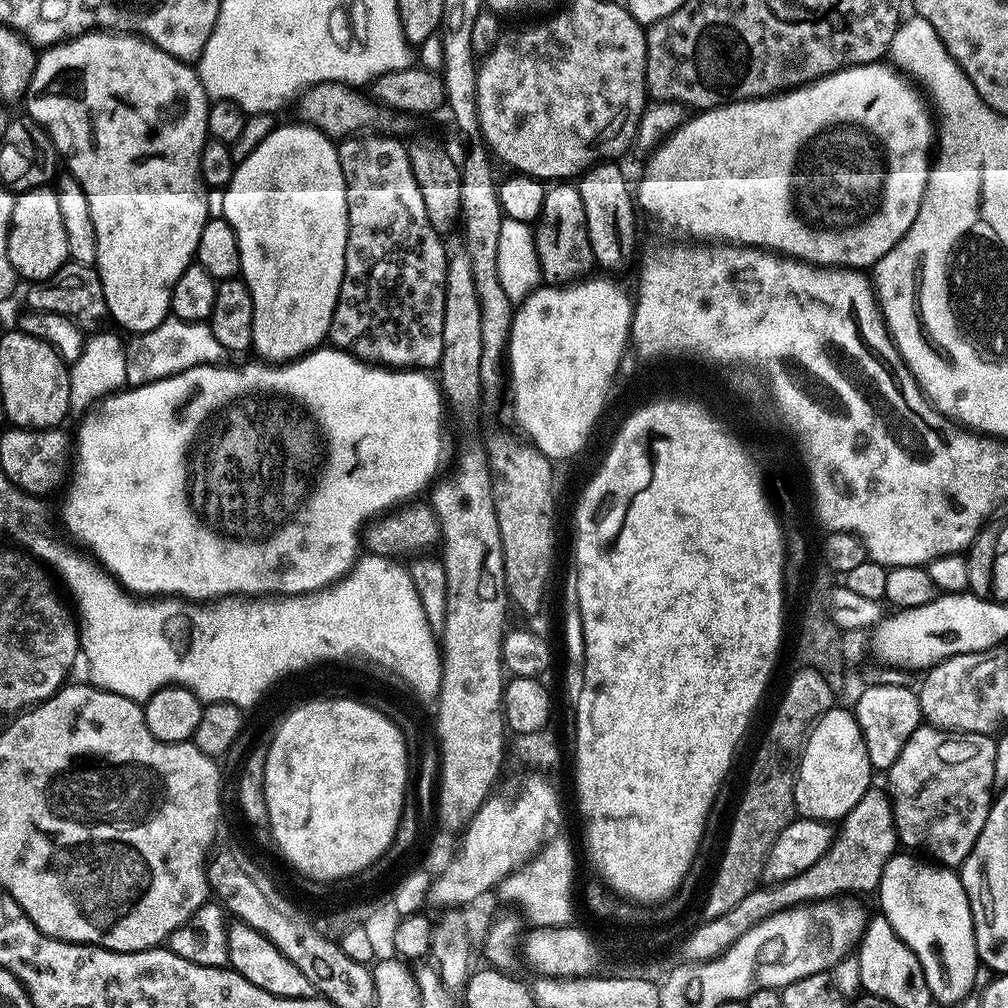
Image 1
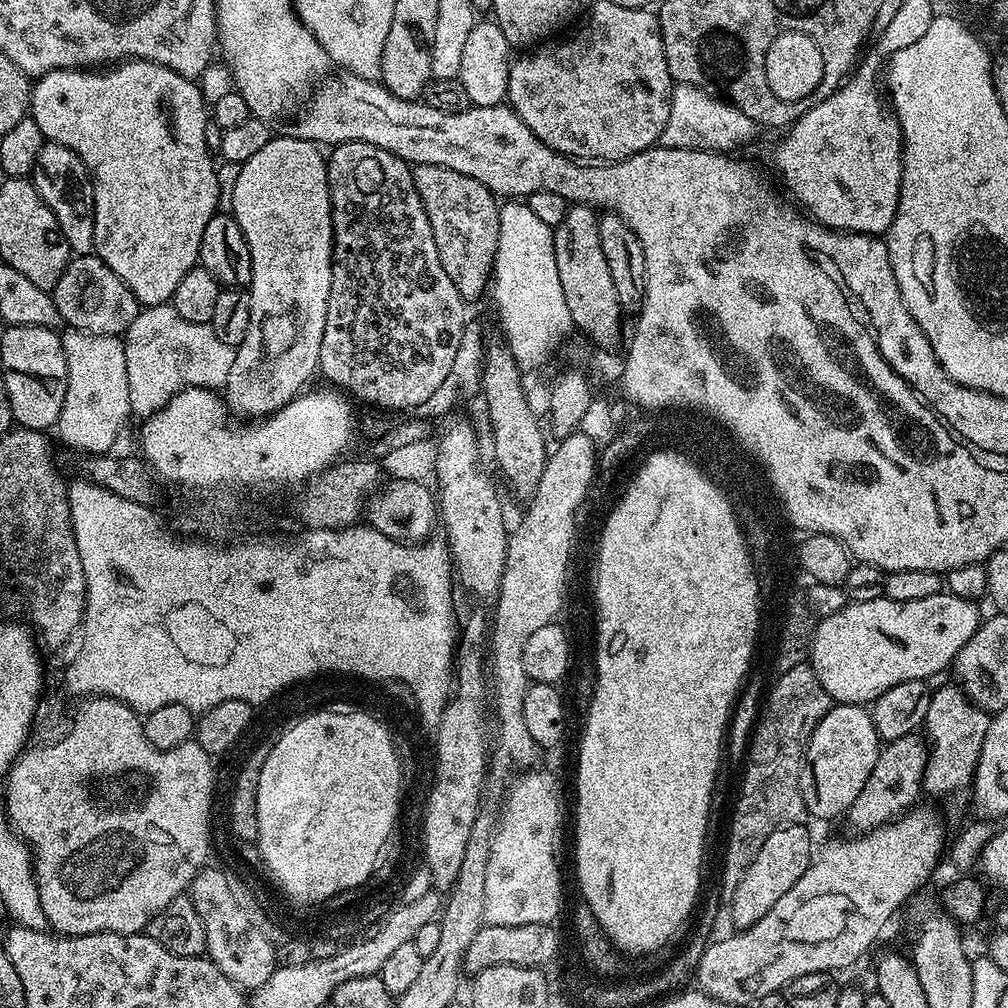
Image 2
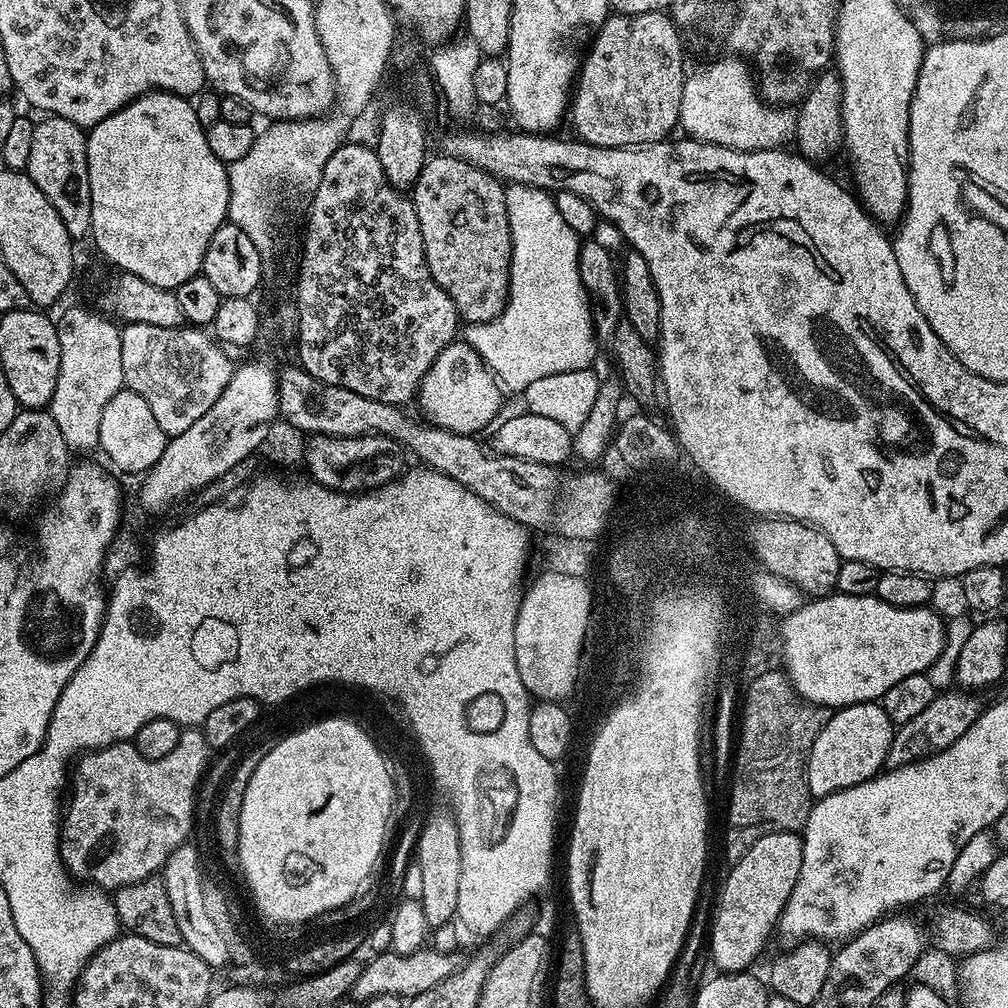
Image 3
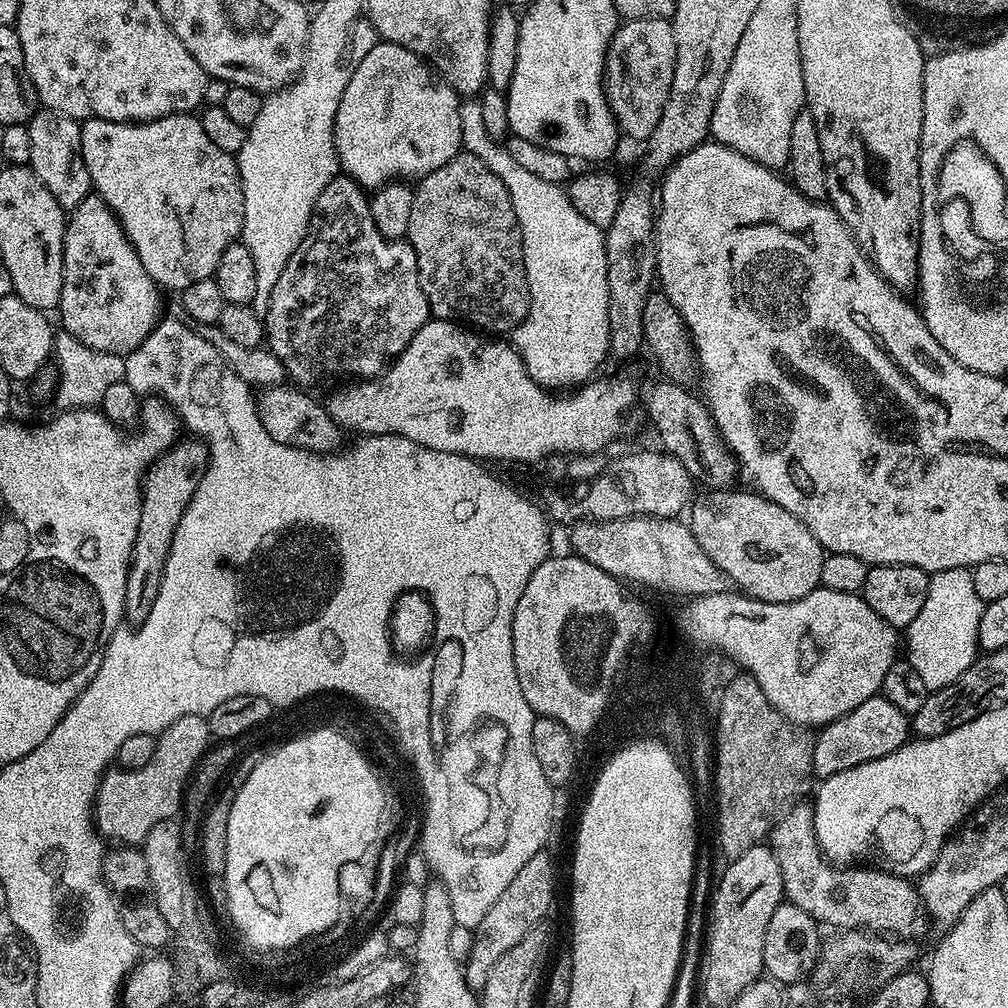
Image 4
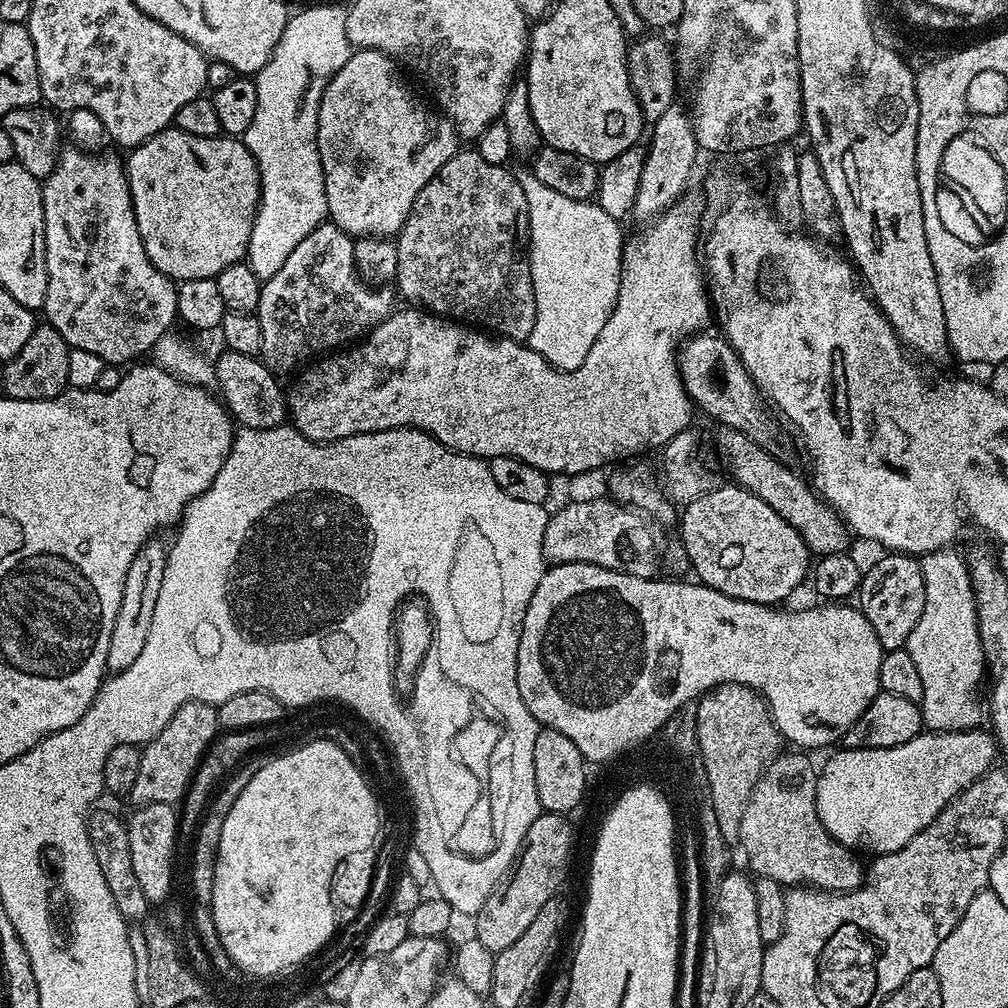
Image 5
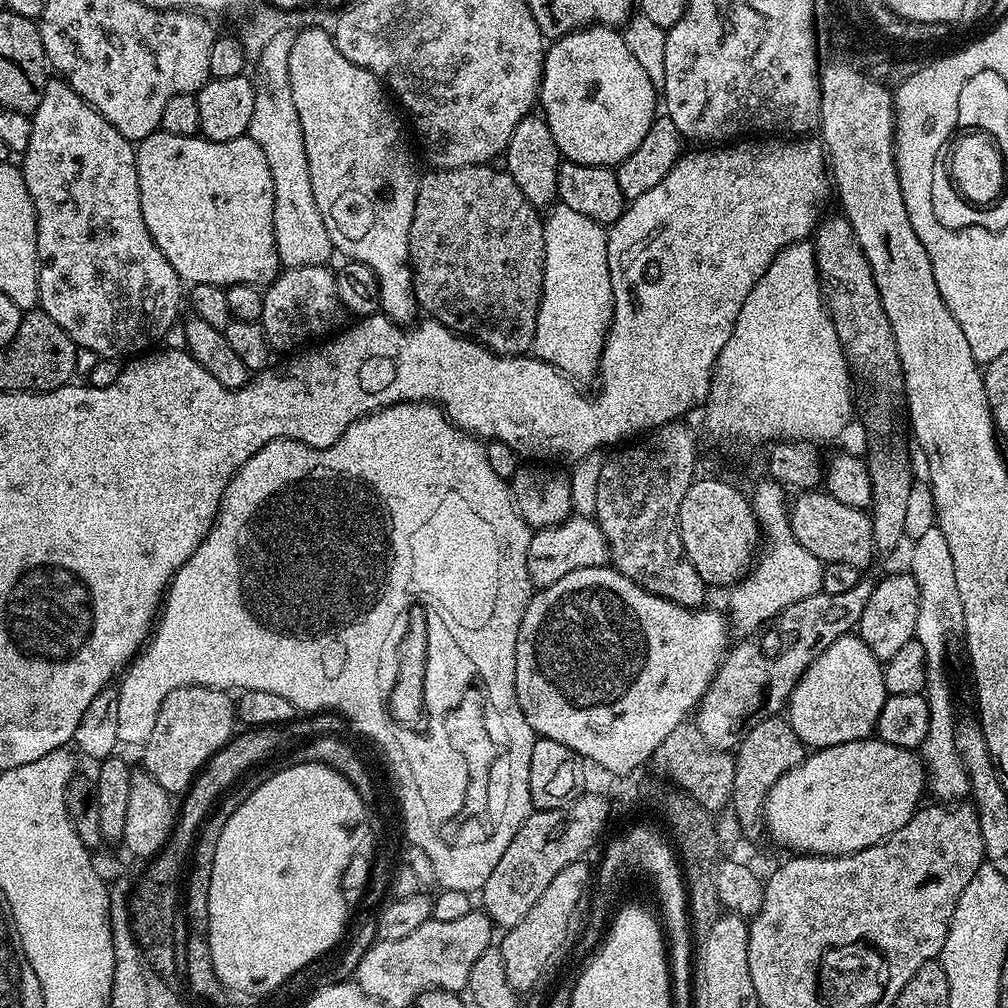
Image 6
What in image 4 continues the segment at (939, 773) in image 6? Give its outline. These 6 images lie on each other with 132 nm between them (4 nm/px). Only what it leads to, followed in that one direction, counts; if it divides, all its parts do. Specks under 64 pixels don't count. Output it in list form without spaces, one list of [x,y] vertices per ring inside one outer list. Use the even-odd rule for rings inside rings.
[[[967,568],[931,573],[926,602],[918,610],[918,618],[906,630],[908,652],[906,658],[918,670],[922,682],[930,690],[950,686],[978,658],[978,622],[982,622],[985,602],[974,591],[971,571]]]

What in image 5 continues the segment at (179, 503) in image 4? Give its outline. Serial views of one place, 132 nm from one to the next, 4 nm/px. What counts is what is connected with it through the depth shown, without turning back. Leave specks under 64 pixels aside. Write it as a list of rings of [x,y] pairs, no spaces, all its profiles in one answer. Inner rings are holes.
[[[153,538],[140,547],[138,554],[130,562],[130,570],[126,570],[126,586],[122,590],[122,602],[118,606],[118,618],[114,618],[114,630],[110,630],[109,673],[126,670],[126,666],[131,666],[134,658],[142,654],[142,646],[146,646],[146,634],[150,634],[150,621],[154,619],[154,606],[158,602],[162,578],[166,574],[167,557],[166,544],[160,538]]]

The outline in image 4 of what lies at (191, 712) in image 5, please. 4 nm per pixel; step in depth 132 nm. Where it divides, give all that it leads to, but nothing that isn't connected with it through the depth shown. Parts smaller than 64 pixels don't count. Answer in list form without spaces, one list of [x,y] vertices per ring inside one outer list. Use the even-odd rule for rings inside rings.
[[[183,716],[165,732],[159,733],[154,758],[150,758],[146,766],[138,770],[105,772],[100,778],[94,805],[97,833],[116,846],[143,845],[146,834],[150,834],[158,822],[173,819],[181,811],[188,777],[209,747],[207,719],[203,716]]]

